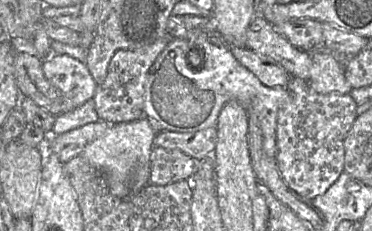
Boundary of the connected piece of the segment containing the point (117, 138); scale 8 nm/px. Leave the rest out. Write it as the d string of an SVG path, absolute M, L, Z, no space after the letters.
M144 116L132 122L110 124L106 132L88 144L80 155L103 174L113 195L131 199L150 184L150 157L155 135L149 120Z

